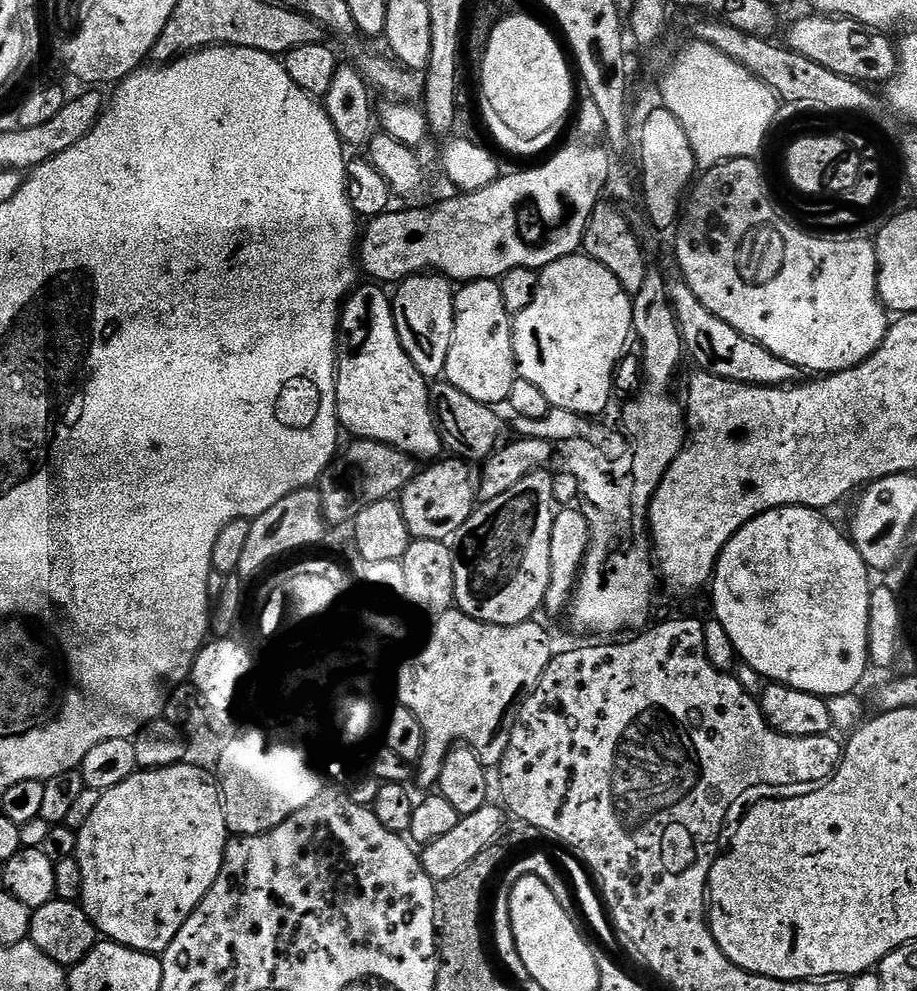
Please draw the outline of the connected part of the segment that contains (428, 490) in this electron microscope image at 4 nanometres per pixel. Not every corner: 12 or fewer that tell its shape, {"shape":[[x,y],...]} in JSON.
{"shape":[[463,459],[429,463],[399,493],[415,539],[447,541],[477,507]]}

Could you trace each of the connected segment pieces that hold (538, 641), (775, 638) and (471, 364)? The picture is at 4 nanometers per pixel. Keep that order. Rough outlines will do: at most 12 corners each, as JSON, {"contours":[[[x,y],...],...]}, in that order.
{"contours":[[[439,613],[396,676],[421,786],[503,761],[554,655],[537,622]],[[814,508],[755,516],[710,581],[765,681],[855,693],[873,585]],[[495,280],[461,283],[443,379],[503,405],[518,379]]]}

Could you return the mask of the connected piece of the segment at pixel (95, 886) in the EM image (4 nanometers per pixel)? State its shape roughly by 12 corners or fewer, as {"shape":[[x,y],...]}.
{"shape":[[137,770],[76,832],[101,937],[163,954],[222,870],[219,783]]}

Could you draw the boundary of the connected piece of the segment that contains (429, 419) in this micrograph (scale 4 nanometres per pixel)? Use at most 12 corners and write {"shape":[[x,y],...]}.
{"shape":[[389,293],[340,310],[339,427],[439,457],[429,381],[398,338]]}

